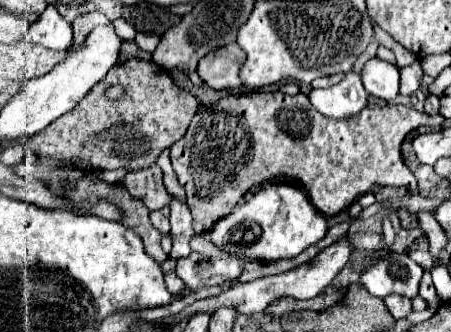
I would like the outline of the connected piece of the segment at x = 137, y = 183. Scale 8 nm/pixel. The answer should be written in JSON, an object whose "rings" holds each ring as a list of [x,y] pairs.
{"rings":[[[157,164],[127,174],[123,180],[119,180],[119,184],[123,184],[123,188],[127,188],[135,200],[147,204],[149,210],[161,210],[171,202],[171,196],[163,186],[163,172]]]}

